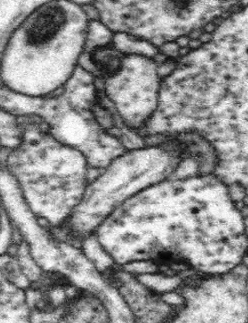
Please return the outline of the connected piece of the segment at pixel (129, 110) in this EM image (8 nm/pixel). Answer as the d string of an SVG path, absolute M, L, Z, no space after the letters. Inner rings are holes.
M120 55L120 65L115 74L104 77L105 93L114 102L118 113L122 116L126 127L144 133L148 119L157 108L161 78L158 76L158 63L153 59L140 55Z

